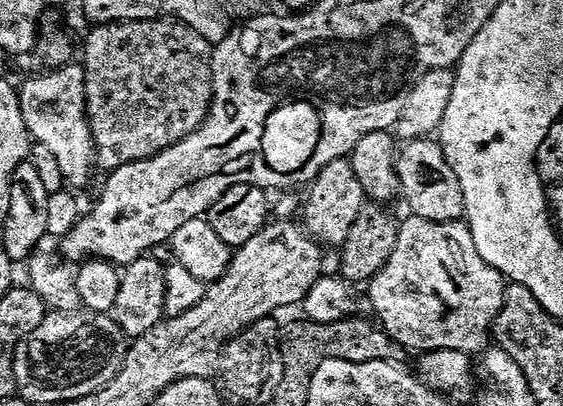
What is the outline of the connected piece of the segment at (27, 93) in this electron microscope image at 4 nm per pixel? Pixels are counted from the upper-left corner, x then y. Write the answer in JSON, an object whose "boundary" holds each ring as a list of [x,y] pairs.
{"boundary":[[[71,62],[30,74],[18,88],[20,114],[28,126],[33,143],[45,146],[56,158],[60,174],[67,185],[82,188],[90,180],[90,167],[95,167],[94,143],[86,121],[86,70],[81,63]]]}

